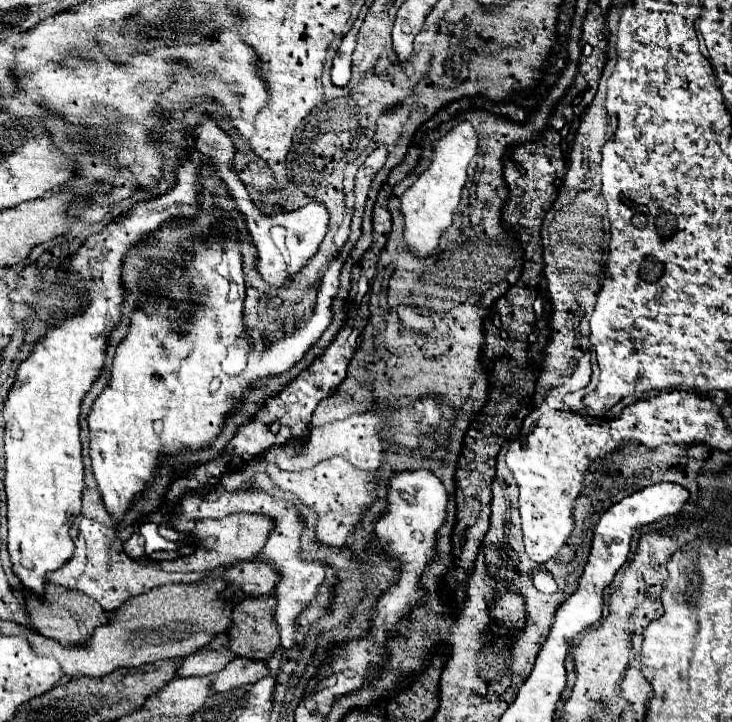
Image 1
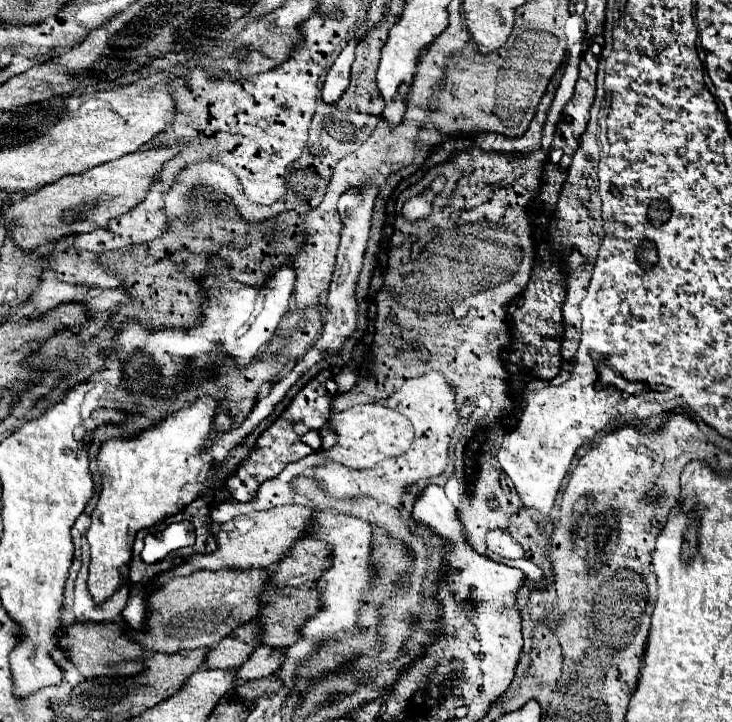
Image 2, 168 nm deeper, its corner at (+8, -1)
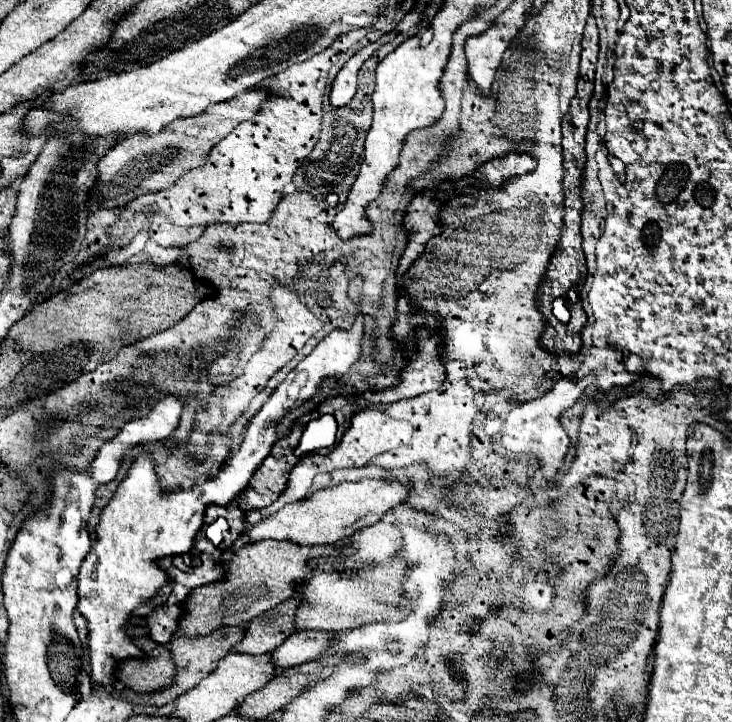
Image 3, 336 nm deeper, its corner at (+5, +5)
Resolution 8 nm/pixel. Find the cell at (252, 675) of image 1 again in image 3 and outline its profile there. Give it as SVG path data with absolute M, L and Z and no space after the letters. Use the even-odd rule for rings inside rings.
M296 632L272 652L272 658L280 668L298 666L304 662L318 660L324 654L326 646L330 646L330 642L334 642L332 632Z

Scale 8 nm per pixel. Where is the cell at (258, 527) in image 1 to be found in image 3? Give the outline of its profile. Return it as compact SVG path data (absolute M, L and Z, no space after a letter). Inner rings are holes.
M360 480L360 482L342 482L332 488L322 488L310 498L292 502L284 506L278 514L264 518L260 524L252 526L246 536L250 542L258 540L288 540L300 546L318 546L318 544L338 544L356 534L358 530L372 526L384 518L394 506L406 502L410 486L400 484L398 480Z

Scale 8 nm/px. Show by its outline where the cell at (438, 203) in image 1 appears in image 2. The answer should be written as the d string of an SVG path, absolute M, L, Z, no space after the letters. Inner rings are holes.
M441 174L419 196L407 200L407 204L403 206L403 218L407 222L417 222L417 220L429 216L431 208L433 208L433 200L435 200L435 196L439 196L443 192L445 182L447 182L447 178Z

